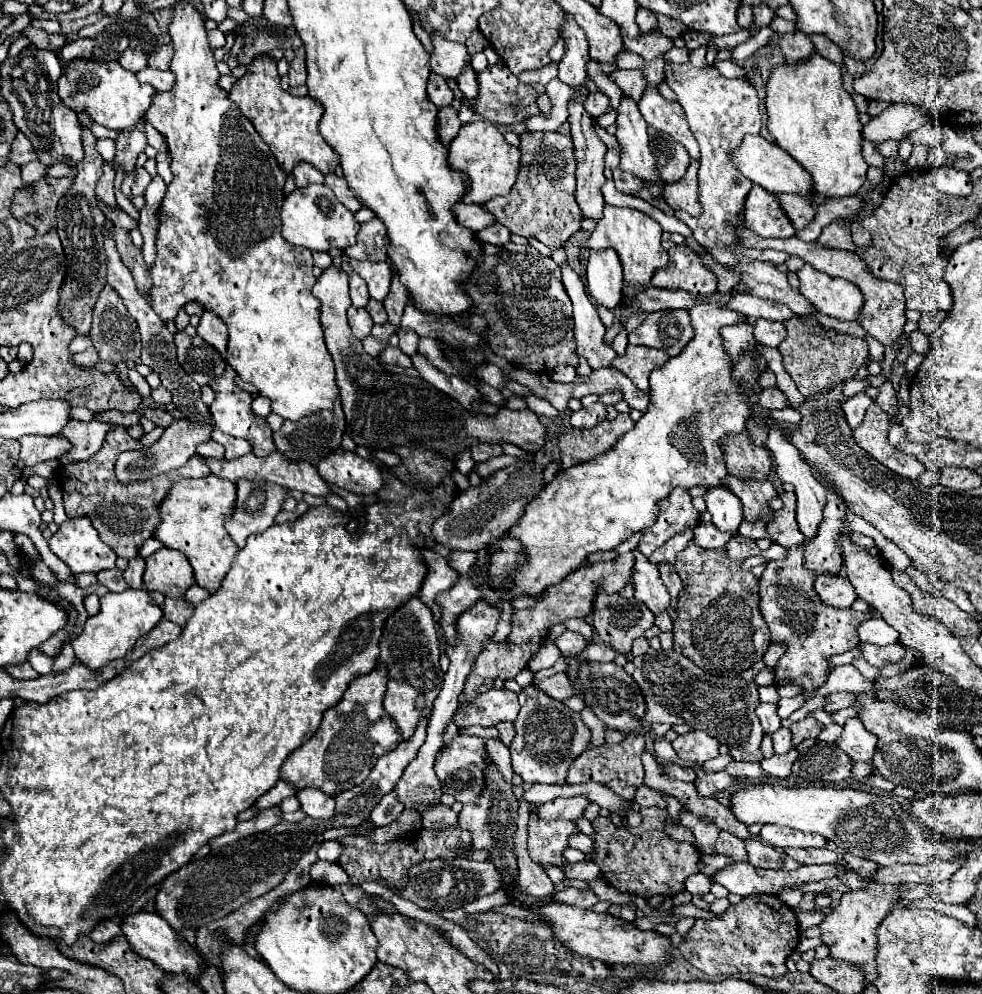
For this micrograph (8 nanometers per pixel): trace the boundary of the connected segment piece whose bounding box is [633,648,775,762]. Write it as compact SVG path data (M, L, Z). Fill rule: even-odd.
M649 650L645 656L633 658L635 672L633 678L645 694L647 712L643 722L667 722L667 724L689 724L693 730L703 730L729 746L735 760L761 762L759 744L763 730L755 708L759 702L757 688L761 684L773 684L773 670L765 668L757 674L753 684L745 684L739 678L721 678L705 674L689 658L675 650Z

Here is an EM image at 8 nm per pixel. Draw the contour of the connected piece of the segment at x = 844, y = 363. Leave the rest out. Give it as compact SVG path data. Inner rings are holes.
M793 316L785 322L785 328L787 328L787 338L785 342L781 342L779 352L783 356L785 370L791 374L799 392L805 398L811 398L811 394L833 390L833 386L851 380L861 368L861 364L865 364L865 360L869 358L865 340L835 330L823 330L821 324L811 316L807 318Z

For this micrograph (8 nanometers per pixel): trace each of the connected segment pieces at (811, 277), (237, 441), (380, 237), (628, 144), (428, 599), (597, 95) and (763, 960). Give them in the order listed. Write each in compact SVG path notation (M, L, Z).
M805 264L799 272L799 292L823 314L841 322L857 320L863 310L863 294L843 278L827 276Z
M215 428L215 432L211 434L211 438L219 444L225 446L225 458L227 460L233 460L233 458L239 458L239 456L245 456L245 454L251 454L253 448L249 442L245 442L243 438L233 438L233 436L227 436L223 434L221 430Z
M373 218L361 224L357 234L357 244L347 248L345 254L355 260L369 260L369 262L383 262L387 260L387 228L379 218Z
M621 98L621 106L617 110L617 140L623 146L621 152L621 170L629 174L637 174L643 182L647 182L647 190L651 196L663 200L663 180L657 174L657 158L649 150L647 122L643 120L637 102L633 98Z
M421 548L421 554L423 554L425 566L427 566L427 574L425 574L425 580L421 584L419 598L429 608L433 608L433 598L441 590L449 590L449 586L453 586L453 582L457 582L459 572L455 572L453 568L449 568L447 560L443 556L439 556L437 552L433 552L433 550Z
M597 90L597 92L589 94L589 98L585 100L585 110L587 110L589 114L593 114L595 118L599 118L599 116L603 116L605 112L611 110L611 100L609 100L607 94L603 94L603 92Z
M759 894L747 896L739 904L731 904L719 918L697 920L685 942L679 946L679 954L707 976L753 972L777 978L787 972L785 962L799 944L799 938L801 934L793 910L775 894Z

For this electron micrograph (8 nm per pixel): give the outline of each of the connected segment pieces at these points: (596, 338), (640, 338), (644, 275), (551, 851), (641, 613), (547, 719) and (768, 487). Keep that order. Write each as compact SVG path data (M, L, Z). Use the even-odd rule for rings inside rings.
M561 266L561 272L565 290L573 302L573 332L577 342L577 354L587 358L593 370L609 366L617 354L613 346L605 342L605 326L597 314L595 304L589 300L581 278L569 266Z
M657 310L629 334L629 344L661 348L669 356L677 356L691 336L693 328L685 310Z
M605 206L605 216L597 222L597 228L593 230L589 238L589 248L603 250L603 248L615 248L621 264L623 264L623 276L625 284L649 284L655 270L669 264L667 250L661 246L661 226L649 218L645 212L635 208L619 208L619 206Z
M531 802L529 812L529 856L539 866L561 866L567 864L563 850L569 848L569 838L579 834L575 822L545 822L537 818L537 806Z
M597 594L593 602L593 628L613 650L627 654L635 638L643 636L655 622L655 614L643 602L633 602L617 594Z
M531 684L521 690L519 704L521 704L521 710L515 720L517 736L513 738L513 742L509 746L511 758L513 758L513 772L517 772L525 782L531 782L531 784L567 784L565 774L567 774L569 766L573 764L573 758L577 758L577 754L581 754L589 748L591 730L583 724L579 712L569 710L563 702L547 698L547 694L541 694L541 690L537 690Z
M731 474L727 476L727 488L743 502L743 516L747 520L763 518L765 522L771 516L771 508L767 502L777 496L777 490L773 482L757 482L755 478L733 478Z

